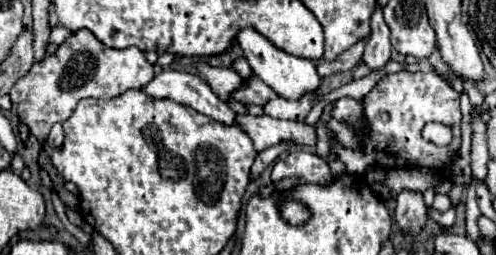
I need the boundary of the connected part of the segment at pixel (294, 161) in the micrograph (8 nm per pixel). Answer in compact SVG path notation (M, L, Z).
M293 151L287 157L275 161L271 171L271 181L277 183L285 177L297 177L303 183L313 183L313 185L329 185L333 181L329 165L321 157L307 151Z

